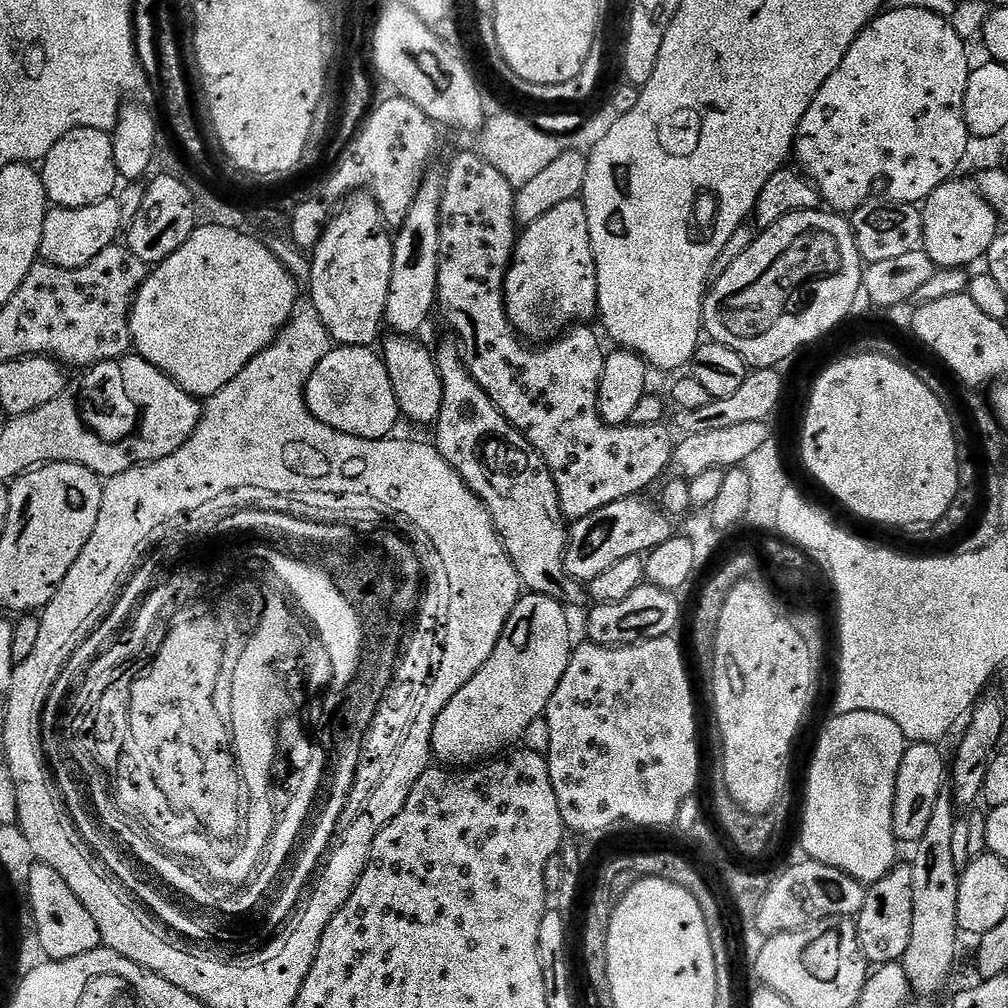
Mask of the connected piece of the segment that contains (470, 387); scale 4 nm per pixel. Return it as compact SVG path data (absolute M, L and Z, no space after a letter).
M455 339L435 349L436 365L442 378L442 410L434 425L434 446L484 504L493 520L505 552L529 593L549 596L571 606L586 600L586 588L573 580L564 565L569 525L560 509L552 471L536 448L494 406L464 366Z

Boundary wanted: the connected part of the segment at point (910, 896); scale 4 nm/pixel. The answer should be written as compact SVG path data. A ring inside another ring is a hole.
M897 863L879 882L868 888L866 902L862 902L862 910L859 916L855 917L855 922L858 942L869 965L879 966L903 961L906 950L910 950L910 934L914 927L914 874L907 863Z

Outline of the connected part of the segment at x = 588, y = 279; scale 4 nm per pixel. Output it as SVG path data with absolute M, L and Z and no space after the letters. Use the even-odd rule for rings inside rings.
M577 198L570 202L562 202L562 206L554 206L550 214L542 214L538 222L527 225L519 233L516 250L512 253L512 264L508 267L508 273L504 276L504 309L508 315L508 323L511 324L513 332L519 334L528 342L551 342L561 335L565 330L579 325L597 315L596 299L598 298L598 282L596 281L596 259L592 253L592 243L590 242L590 226L586 218L583 199Z

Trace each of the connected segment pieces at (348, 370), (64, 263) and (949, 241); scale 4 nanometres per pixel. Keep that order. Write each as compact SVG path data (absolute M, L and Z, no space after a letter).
M333 347L322 362L310 374L304 397L310 414L326 426L347 436L367 440L383 440L391 437L396 423L401 423L398 398L394 398L394 386L386 370L381 353L367 348Z
M115 195L106 197L94 206L81 208L49 207L48 217L42 226L40 260L59 268L81 268L86 262L94 262L102 250L117 243L122 232L122 206Z
M960 178L938 186L934 194L923 201L924 242L923 251L937 266L937 269L967 269L975 260L983 261L998 234L998 217L975 187L963 184Z

